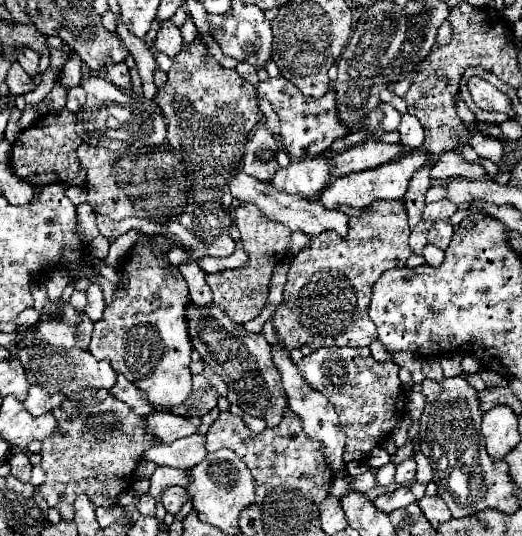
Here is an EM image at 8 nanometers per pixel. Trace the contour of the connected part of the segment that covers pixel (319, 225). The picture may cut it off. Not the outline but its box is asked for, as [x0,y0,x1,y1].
[230,173,348,237]

